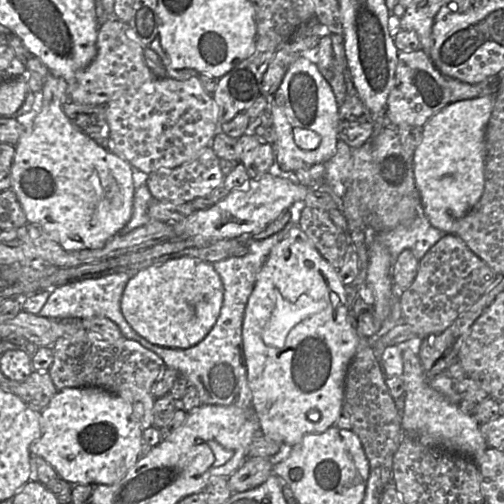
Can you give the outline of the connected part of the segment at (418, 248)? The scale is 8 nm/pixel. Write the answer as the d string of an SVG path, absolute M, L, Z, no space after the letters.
M420 212L410 225L398 225L388 232L377 233L375 237L387 247L393 267L403 250L410 249L420 260L445 235L446 232L435 228L425 213Z

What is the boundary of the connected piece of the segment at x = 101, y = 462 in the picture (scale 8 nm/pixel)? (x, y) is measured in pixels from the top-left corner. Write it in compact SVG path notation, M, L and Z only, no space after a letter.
M99 387L64 388L57 391L41 412L41 436L30 446L31 456L42 457L58 476L72 485L111 485L121 480L139 460L143 430L136 423L131 405Z

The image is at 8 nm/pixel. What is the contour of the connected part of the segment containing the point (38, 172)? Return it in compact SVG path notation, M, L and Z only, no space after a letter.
M52 73L44 79L42 109L31 129L26 129L15 145L11 168L11 189L17 195L29 223L40 227L52 240L66 250L98 249L131 219L135 184L129 162L104 149L81 132L63 112L68 84Z

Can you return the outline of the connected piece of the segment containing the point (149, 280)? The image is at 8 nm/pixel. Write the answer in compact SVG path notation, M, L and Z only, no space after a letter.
M192 256L170 259L131 275L121 298L121 312L148 342L166 348L190 348L215 325L223 303L223 283L212 263Z

